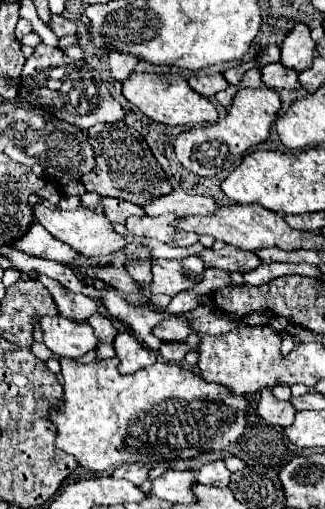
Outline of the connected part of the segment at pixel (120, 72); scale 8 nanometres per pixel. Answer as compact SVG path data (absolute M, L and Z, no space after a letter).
M110 51L110 71L112 71L112 77L118 81L124 81L132 73L136 63L138 63L138 57L130 57L130 53Z

